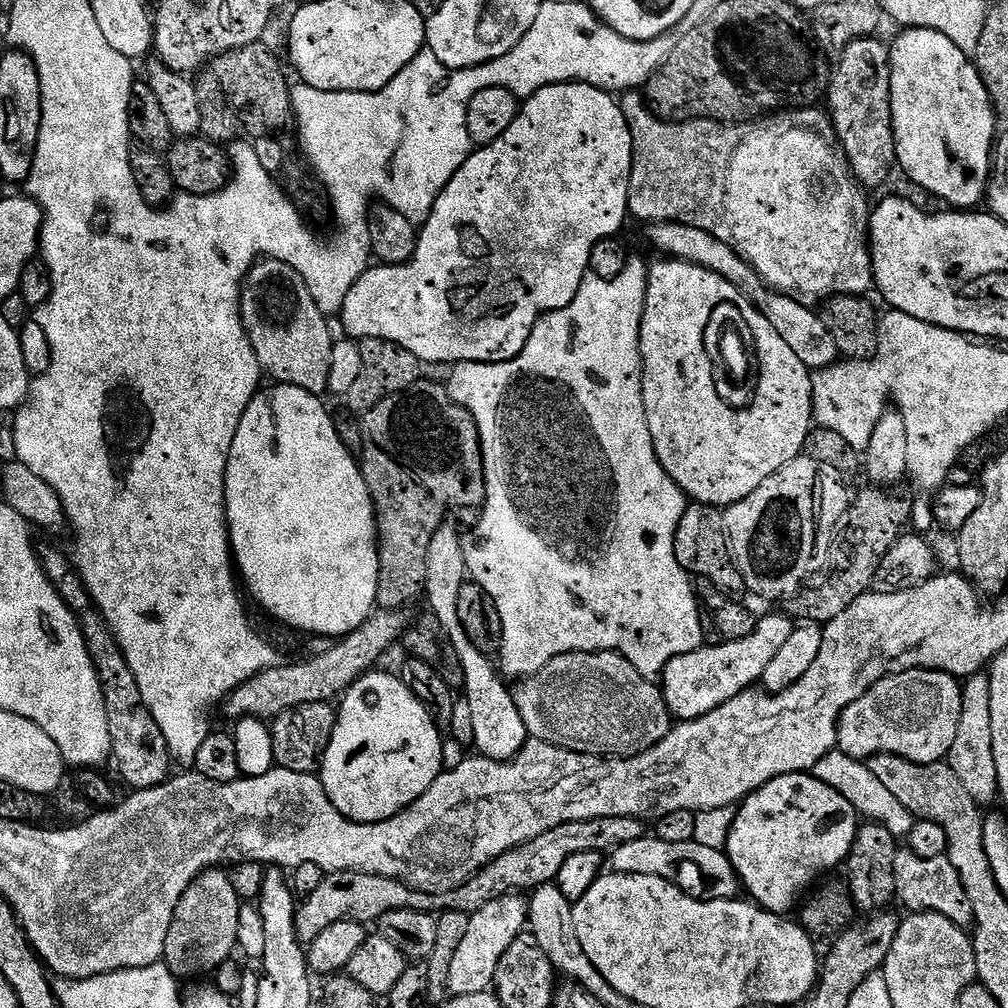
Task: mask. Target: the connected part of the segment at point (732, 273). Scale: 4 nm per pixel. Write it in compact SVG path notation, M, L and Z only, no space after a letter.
M652 224L649 229L649 242L654 247L661 248L664 251L661 253L665 257L688 260L692 264L702 266L706 270L726 278L726 282L730 282L743 296L747 296L766 318L766 322L770 322L770 326L774 326L774 330L778 330L778 334L782 334L786 346L790 346L790 350L794 350L794 354L798 354L798 358L802 358L802 362L809 370L828 368L831 364L837 363L838 357L841 355L840 347L834 342L834 334L830 334L823 315L809 305L798 302L794 298L784 295L783 292L769 288L760 279L760 275L753 270L752 265L742 259L733 248L726 246L726 242L706 234L706 230L698 230L694 226L685 224Z

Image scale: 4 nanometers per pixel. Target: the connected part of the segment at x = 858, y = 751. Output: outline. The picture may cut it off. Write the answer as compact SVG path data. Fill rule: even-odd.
M911 668L905 672L894 672L891 676L882 678L858 702L850 702L846 710L840 715L840 723L836 726L836 743L839 751L845 752L850 758L867 762L872 756L878 754L894 754L898 758L906 758L915 764L938 764L947 757L950 746L954 746L954 738L958 735L958 720L962 718L962 684L957 677L952 676L949 672L939 672L929 668Z

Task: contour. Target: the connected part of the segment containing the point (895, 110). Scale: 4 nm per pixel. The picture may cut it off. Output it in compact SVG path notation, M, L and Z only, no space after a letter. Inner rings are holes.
M904 28L901 36L890 44L890 98L892 99L892 129L896 139L896 158L898 164L904 168L909 179L929 196L937 196L945 200L945 205L956 210L972 210L976 204L985 199L988 191L988 178L992 174L992 153L996 142L996 109L992 107L992 99L978 74L975 63L970 59L969 53L963 48L954 46L946 34L938 34L938 30L929 28Z

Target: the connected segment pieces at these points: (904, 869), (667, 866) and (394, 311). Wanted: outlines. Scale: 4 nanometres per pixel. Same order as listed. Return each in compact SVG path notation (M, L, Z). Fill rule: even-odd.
M911 850L897 851L894 858L894 882L896 896L915 914L922 911L937 912L942 918L950 918L960 928L971 929L976 923L974 906L970 906L970 897L966 894L966 886L962 886L962 878L958 878L958 870L948 861L947 855L938 858L920 858Z
M654 834L638 838L638 842L626 842L610 853L611 871L622 874L650 874L662 878L687 896L699 897L701 893L713 900L735 900L741 895L742 885L736 877L727 851L702 846L696 840L690 842L662 842ZM700 888L704 892L700 892Z
M553 82L545 88L537 88L533 96L527 97L520 105L520 112L514 118L514 122L510 122L510 130L506 130L506 134L502 134L502 138L498 138L492 144L486 144L477 147L468 160L454 174L454 178L450 178L450 182L446 186L446 190L442 190L442 194L438 194L438 198L434 202L434 210L430 214L430 218L419 229L416 238L416 249L412 255L412 259L405 264L385 264L383 266L369 267L368 271L362 274L362 278L358 278L358 282L354 282L354 286L350 290L350 294L346 294L346 302L342 306L342 310L338 314L339 319L344 319L348 324L357 324L360 328L372 328L370 332L373 340L392 340L398 346L402 346L406 350L410 350L410 354L414 354L425 365L428 364L445 364L451 366L461 364L462 362L482 362L483 364L497 364L498 362L506 362L513 360L515 356L526 346L526 342L530 338L530 334L534 330L534 326L540 318L548 312L554 310L562 310L566 306L570 306L570 302L574 302L574 294L578 294L578 290L582 286L585 276L589 275L588 267L590 266L590 254L594 251L594 246L598 246L600 240L611 240L619 237L620 227L624 224L624 219L629 219L628 211L628 191L630 190L630 170L632 169L632 139L630 138L630 126L626 122L626 118L622 114L617 97L611 92L603 92L601 88L595 88L589 84L578 84L575 82Z

